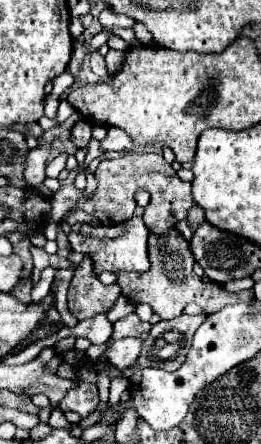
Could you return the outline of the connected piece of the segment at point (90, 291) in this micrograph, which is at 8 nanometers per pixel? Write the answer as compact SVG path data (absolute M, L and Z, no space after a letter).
M85 257L75 269L75 277L69 285L69 311L77 319L95 317L99 313L107 313L107 309L115 303L121 289L117 283L103 285L95 275L89 257Z

